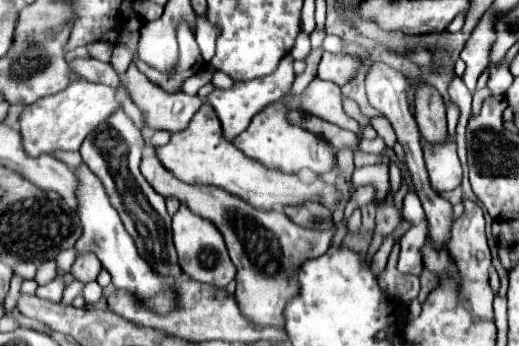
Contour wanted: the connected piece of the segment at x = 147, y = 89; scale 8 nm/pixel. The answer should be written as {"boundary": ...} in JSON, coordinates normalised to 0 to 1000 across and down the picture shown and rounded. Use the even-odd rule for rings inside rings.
{"boundary":[[[252,179],[245,197],[245,260],[252,289],[283,324],[283,370],[341,382],[364,358],[372,329],[387,312],[391,289],[383,277],[364,277],[353,266],[326,272],[295,249]]]}

